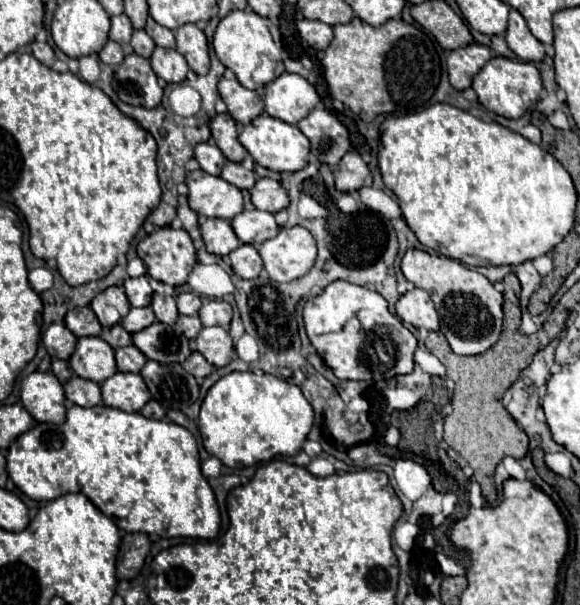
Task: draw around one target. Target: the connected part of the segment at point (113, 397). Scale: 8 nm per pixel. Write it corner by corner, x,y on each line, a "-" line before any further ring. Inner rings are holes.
116,372
102,384
102,400
110,408
118,408
124,412
140,412
150,398
152,396
140,374

